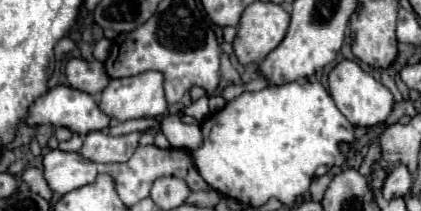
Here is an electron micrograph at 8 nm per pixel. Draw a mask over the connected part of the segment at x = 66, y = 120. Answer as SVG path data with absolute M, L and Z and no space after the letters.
M58 85L54 89L50 89L46 95L42 95L30 109L28 113L28 123L30 125L40 125L40 123L52 123L54 127L68 127L70 131L76 131L78 135L88 135L90 131L100 131L110 127L112 117L106 115L98 101L92 99L92 95L88 95L86 91L78 91L70 85Z

